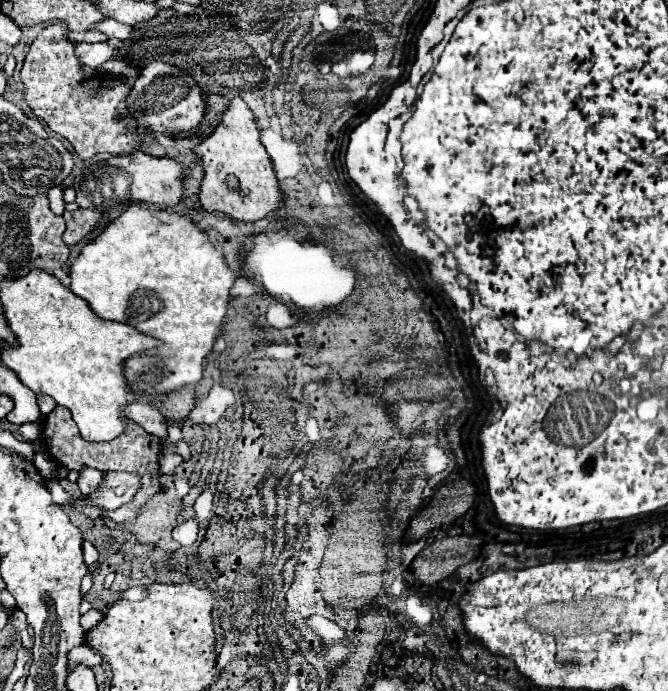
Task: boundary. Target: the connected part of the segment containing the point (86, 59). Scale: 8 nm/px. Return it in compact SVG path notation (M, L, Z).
M76 42L75 55L80 64L97 69L104 62L113 59L116 52L105 42Z

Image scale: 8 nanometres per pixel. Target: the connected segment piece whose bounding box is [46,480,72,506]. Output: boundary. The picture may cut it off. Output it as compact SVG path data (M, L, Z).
M46 480L46 486L48 486L50 494L52 494L52 500L54 500L58 506L66 506L66 504L72 500L72 496L60 486L58 480Z

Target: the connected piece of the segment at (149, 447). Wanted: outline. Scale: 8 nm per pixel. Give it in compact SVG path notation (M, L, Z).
M56 406L54 412L50 412L44 420L42 420L42 442L46 446L46 454L56 460L60 466L68 468L69 470L80 470L84 466L92 466L100 470L100 472L106 472L106 470L124 470L124 472L134 472L140 476L142 480L142 486L140 490L136 492L136 496L120 506L118 510L104 510L102 516L104 518L110 518L118 524L124 524L124 522L132 522L138 514L138 510L142 508L142 504L146 504L156 492L160 492L160 452L162 452L162 440L154 434L148 434L142 426L138 426L136 422L132 420L126 420L126 426L124 426L124 432L120 436L116 436L114 440L110 442L88 442L80 436L78 428L76 428L76 422L72 420L70 412L66 408L60 408Z

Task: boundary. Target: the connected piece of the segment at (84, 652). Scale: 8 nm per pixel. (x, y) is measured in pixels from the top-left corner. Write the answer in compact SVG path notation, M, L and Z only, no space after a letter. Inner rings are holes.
M78 646L78 648L72 648L70 652L68 652L68 668L72 670L72 668L76 668L78 664L86 664L88 668L94 668L94 666L98 666L100 664L100 656L96 656L90 648L86 648L86 646Z

